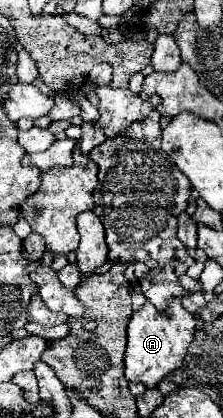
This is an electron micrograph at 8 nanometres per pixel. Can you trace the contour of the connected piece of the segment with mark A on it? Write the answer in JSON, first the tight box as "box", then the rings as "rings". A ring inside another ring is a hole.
{"box":[125,300,197,388],"rings":[[[171,300],[169,316],[161,316],[153,308],[153,304],[145,302],[145,306],[131,316],[129,326],[127,326],[127,350],[125,350],[125,378],[127,378],[127,382],[139,382],[139,384],[145,384],[145,388],[155,388],[167,374],[181,368],[181,364],[187,356],[187,348],[189,348],[193,334],[195,334],[195,324],[197,324],[197,318],[191,316],[181,306],[181,300]]]}

